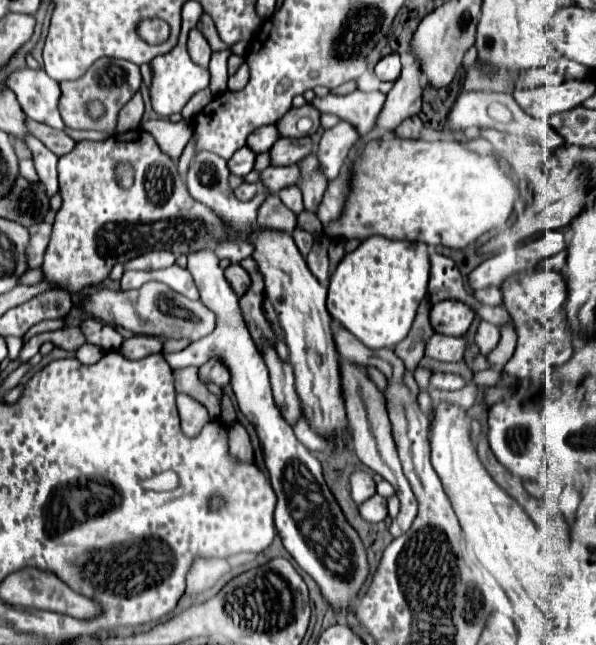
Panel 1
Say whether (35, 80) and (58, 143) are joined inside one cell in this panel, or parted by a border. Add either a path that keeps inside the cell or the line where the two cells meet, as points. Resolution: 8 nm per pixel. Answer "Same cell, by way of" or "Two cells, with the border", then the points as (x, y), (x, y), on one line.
Two cells, with the border (25, 117), (31, 118), (32, 120), (37, 120), (38, 122), (42, 122), (42, 124), (57, 128), (58, 130), (63, 130)

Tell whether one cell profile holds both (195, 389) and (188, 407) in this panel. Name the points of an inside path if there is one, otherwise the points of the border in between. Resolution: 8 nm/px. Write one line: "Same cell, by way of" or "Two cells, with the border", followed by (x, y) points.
Two cells, with the border (177, 394), (187, 394), (200, 402), (200, 404), (203, 404), (209, 412), (211, 421)

